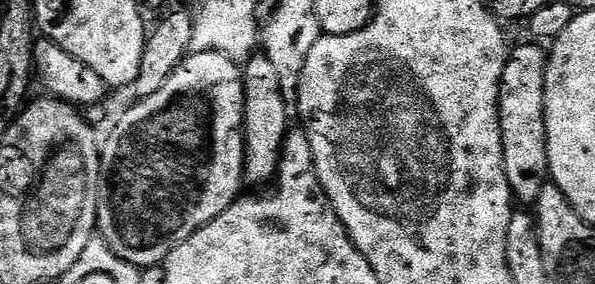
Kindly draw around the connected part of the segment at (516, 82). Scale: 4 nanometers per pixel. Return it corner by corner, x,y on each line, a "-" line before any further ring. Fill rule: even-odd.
528,41
522,47
513,47
509,60
505,62
499,93
499,125
503,141
503,169
507,173
509,187
513,190
514,200
521,205
536,204
539,193
543,193
546,183
550,182
549,154
547,153
547,125
545,124
545,65
547,51
544,46

